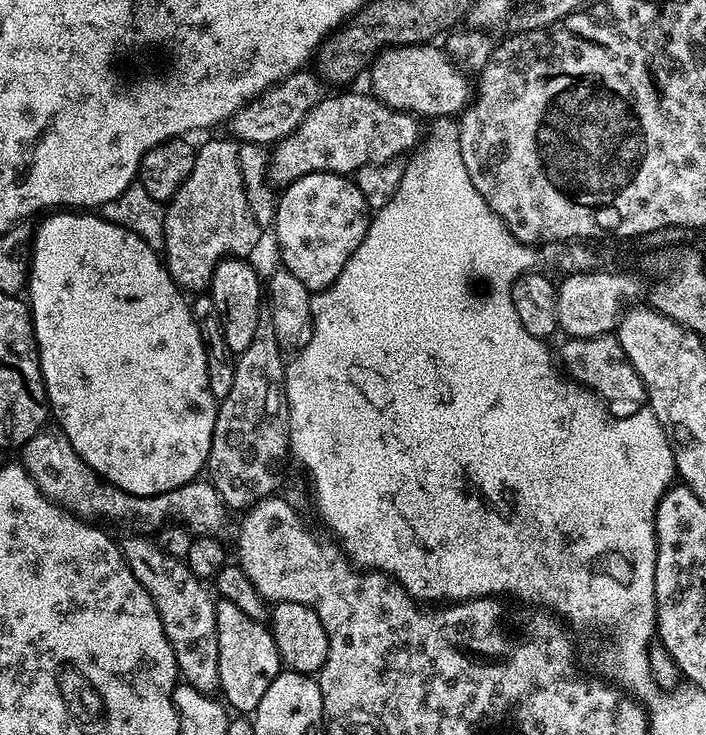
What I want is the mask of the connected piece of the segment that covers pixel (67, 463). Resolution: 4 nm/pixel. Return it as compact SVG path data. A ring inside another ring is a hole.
M45 427L34 438L30 438L23 446L22 467L30 474L30 478L40 488L41 492L50 500L57 501L61 508L81 517L87 518L92 522L104 522L100 520L109 520L112 524L117 524L120 528L128 528L132 534L155 534L161 528L167 528L173 522L179 522L189 532L196 536L207 536L209 534L220 534L230 516L229 509L224 507L222 498L218 490L207 479L197 478L178 486L169 492L163 492L157 496L135 496L118 486L114 486L110 481L99 476L95 470L90 467L82 457L70 446L66 434L57 430L55 427Z

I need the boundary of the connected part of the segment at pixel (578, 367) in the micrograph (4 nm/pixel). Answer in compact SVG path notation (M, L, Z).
M615 335L568 338L563 342L565 344L561 346L560 352L558 348L558 360L562 368L564 363L563 371L577 384L584 385L601 398L607 398L606 407L613 416L638 414L645 408L648 403L648 391L644 388L638 370L634 370L634 366L626 358Z

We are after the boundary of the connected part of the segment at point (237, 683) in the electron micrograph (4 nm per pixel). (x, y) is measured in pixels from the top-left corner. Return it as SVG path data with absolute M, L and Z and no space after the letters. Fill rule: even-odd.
M221 599L216 606L216 661L219 695L229 709L237 708L235 711L240 714L255 713L258 702L262 702L262 694L266 694L270 682L282 671L278 646L271 631L261 621L246 618L234 602L226 599Z

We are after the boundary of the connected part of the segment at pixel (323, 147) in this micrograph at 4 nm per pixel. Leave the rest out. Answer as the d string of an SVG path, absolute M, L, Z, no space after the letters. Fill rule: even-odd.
M344 90L341 96L329 95L320 101L320 104L290 134L279 144L271 149L268 162L267 179L279 186L287 186L302 178L306 174L315 172L338 172L341 174L354 174L362 166L367 164L388 164L390 161L403 157L407 148L415 149L422 140L421 121L410 112L399 112L390 106L386 106L381 100L371 94L363 96L356 90Z

